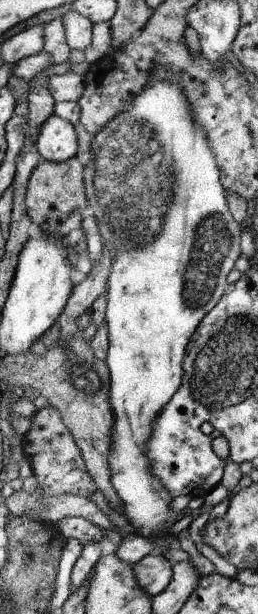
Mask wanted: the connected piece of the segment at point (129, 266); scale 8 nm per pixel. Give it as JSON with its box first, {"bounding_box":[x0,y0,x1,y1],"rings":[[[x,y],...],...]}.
{"bounding_box":[87,71,241,537],"rings":[[[155,71],[153,81],[137,95],[133,107],[96,130],[90,152],[93,159],[93,176],[87,185],[90,207],[99,223],[102,243],[107,243],[113,251],[105,323],[109,343],[106,363],[112,378],[111,399],[117,421],[113,425],[109,467],[113,471],[113,487],[125,503],[125,519],[144,537],[165,529],[167,521],[175,515],[169,509],[173,497],[163,483],[153,477],[149,459],[145,457],[151,423],[181,386],[185,349],[203,317],[220,304],[221,297],[228,291],[227,275],[241,255],[241,227],[229,213],[216,154],[209,137],[193,121],[189,98],[189,94],[175,85],[169,71]]]}

